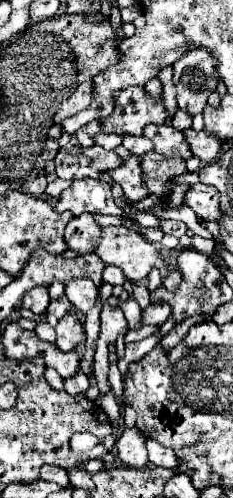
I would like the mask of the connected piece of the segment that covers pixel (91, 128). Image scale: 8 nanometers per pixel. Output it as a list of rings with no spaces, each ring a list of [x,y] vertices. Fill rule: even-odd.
[[[125,88],[115,94],[115,112],[109,118],[93,120],[85,126],[87,134],[93,138],[99,132],[115,132],[119,136],[131,134],[141,136],[147,124],[163,124],[165,120],[173,118],[167,112],[161,96],[149,96],[145,88]]]

